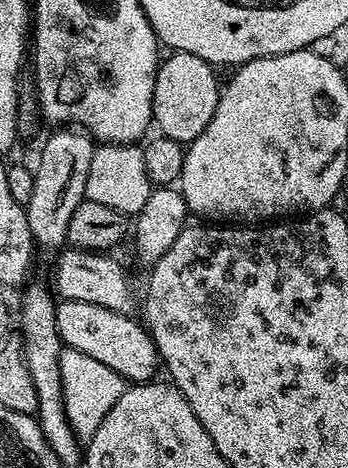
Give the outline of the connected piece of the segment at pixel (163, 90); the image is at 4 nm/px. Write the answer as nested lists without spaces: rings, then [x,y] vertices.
[[[175,51],[161,60],[156,77],[156,85],[152,93],[152,109],[154,110],[153,126],[163,136],[175,139],[176,142],[189,145],[212,121],[216,113],[220,82],[214,76],[215,68],[208,61],[196,57],[192,53]]]

